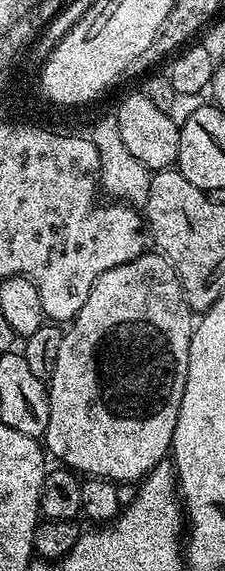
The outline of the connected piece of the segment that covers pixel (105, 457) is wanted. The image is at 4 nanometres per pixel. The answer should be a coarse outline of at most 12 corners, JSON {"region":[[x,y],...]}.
{"region":[[147,251],[62,334],[45,452],[141,482],[174,444],[195,314]]}

